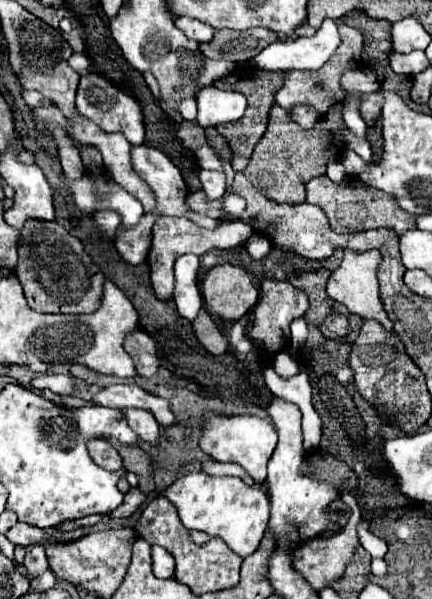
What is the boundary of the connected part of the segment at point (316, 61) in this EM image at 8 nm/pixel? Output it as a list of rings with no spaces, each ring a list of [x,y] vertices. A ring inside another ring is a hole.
[[[325,19],[321,29],[311,37],[297,37],[275,41],[267,45],[253,63],[267,71],[289,71],[289,69],[309,69],[315,71],[323,67],[339,45],[339,31],[333,19]]]

